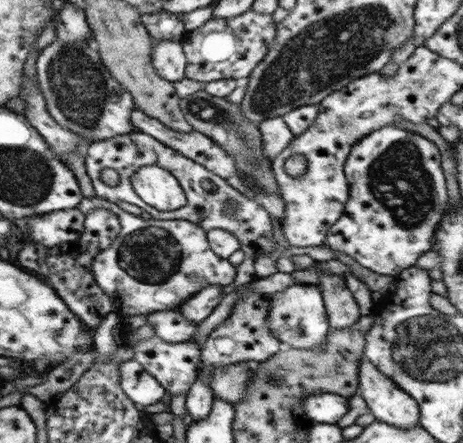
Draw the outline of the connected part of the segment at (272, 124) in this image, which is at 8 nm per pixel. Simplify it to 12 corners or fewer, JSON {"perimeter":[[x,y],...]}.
{"perimeter":[[280,116],[260,122],[262,152],[270,160],[293,139]]}

